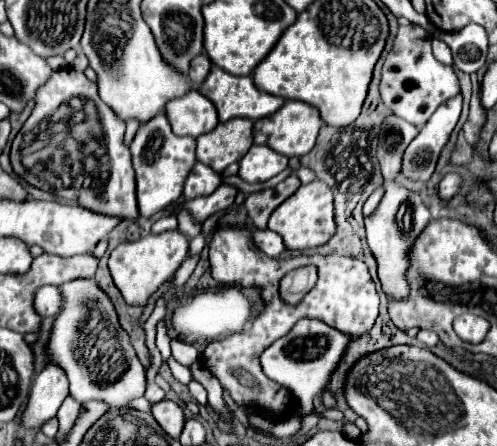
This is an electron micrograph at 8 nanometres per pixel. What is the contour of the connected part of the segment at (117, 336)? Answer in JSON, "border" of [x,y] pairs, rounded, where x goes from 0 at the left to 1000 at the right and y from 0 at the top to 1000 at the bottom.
{"border":[[[189,623],[145,628],[121,641],[121,659],[129,664],[129,677],[105,726],[89,794],[105,816],[129,825],[141,888],[157,906],[201,897],[221,906],[221,915],[249,915],[270,892],[282,892],[294,874],[294,834],[266,780],[262,753],[237,722],[237,704],[217,659]]]}

